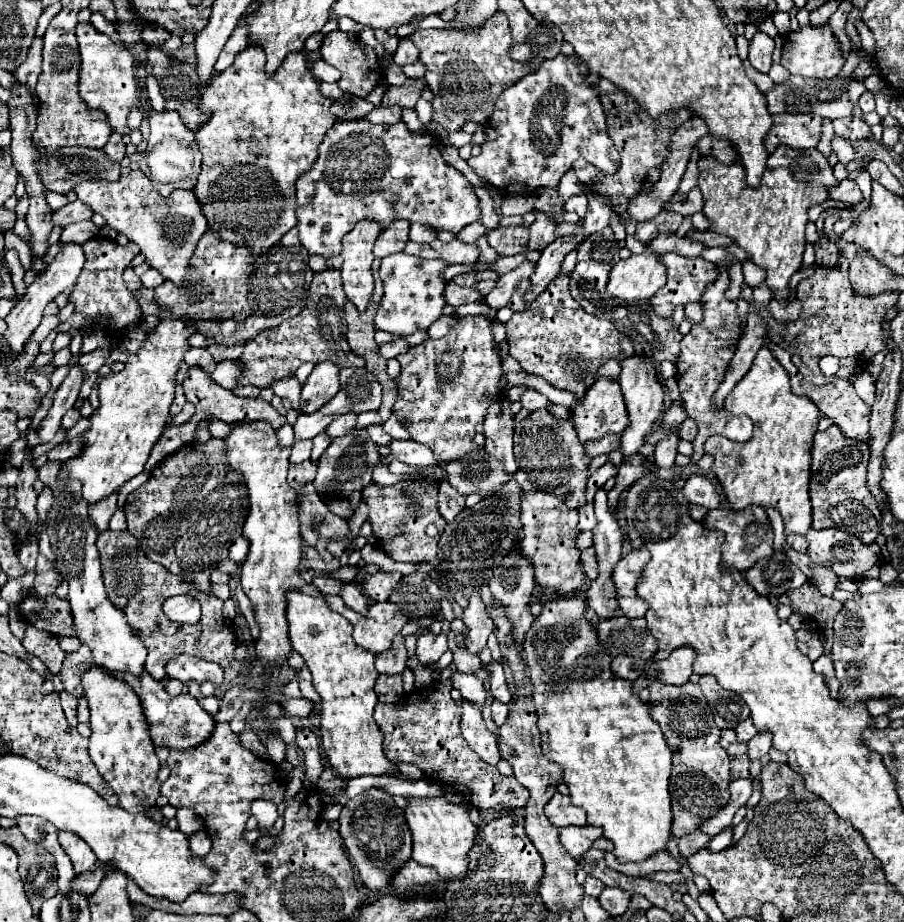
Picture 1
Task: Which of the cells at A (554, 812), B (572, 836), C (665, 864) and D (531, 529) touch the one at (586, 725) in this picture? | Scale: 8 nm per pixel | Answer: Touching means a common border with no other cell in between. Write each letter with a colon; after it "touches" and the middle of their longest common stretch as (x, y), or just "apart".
A: touches (579, 807)
B: touches (596, 826)
C: touches (635, 862)
D: touches (567, 596)

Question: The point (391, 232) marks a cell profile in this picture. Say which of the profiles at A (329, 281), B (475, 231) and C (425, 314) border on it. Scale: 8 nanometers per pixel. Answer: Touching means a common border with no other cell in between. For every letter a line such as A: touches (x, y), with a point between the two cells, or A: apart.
A: apart
B: apart
C: touches (392, 254)

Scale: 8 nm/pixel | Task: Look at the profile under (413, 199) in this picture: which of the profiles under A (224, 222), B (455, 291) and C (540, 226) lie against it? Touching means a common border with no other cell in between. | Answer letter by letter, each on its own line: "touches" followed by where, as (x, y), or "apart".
A: touches (306, 172)
B: apart
C: apart

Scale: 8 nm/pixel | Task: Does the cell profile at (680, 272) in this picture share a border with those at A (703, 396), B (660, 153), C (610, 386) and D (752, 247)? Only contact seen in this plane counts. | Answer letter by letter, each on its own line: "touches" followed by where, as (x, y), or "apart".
A: touches (711, 284)
B: apart
C: apart
D: apart

